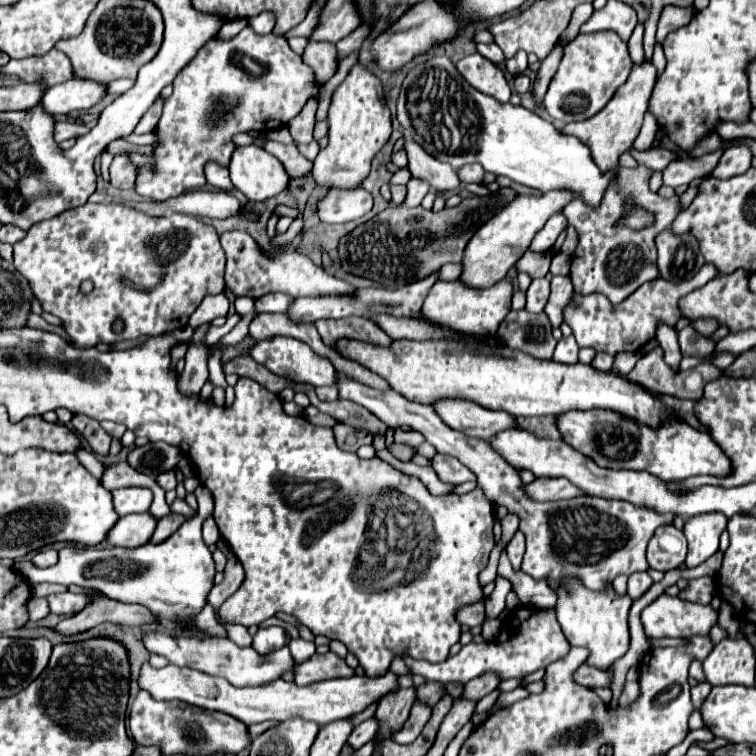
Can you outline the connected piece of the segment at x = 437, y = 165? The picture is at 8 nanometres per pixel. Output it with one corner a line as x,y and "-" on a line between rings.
407,139
403,149
409,159
407,169
411,171
411,175
419,179
429,179
433,191
453,191
461,185
457,171
453,171
453,167
449,167
447,163
441,163
439,159
429,155
421,145

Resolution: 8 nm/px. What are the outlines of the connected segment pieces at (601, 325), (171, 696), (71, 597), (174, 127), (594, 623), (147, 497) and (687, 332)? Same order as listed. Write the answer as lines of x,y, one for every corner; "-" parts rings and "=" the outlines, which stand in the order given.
705,263
701,271
691,281
685,283
669,283
661,277
645,283
645,287
639,287
629,299
625,299
619,305
609,303
605,295
573,295
571,303
565,309
565,323
573,329
573,335
579,343
579,347
593,347
595,351
605,351
611,355
617,355
621,351
639,351
647,341
655,337
657,325
665,323
669,327
675,327
681,319
681,311
677,301
691,293
693,289
703,287
711,279
719,275
719,269
711,263
=
147,661
141,665
139,687
145,689
155,701
183,701
207,711
221,711
227,713
245,725
249,723
263,723
263,721
281,721
291,719
293,715
301,719
315,721
317,725
325,725
337,719
347,719
355,713
365,711
371,703
377,703
381,697
395,693
399,689
399,681
395,673
387,673
381,679
365,679
363,677
339,677
339,679
327,679
319,683
311,683
305,687
295,685
293,681
275,679
275,683
255,685
255,687
233,687
229,681
221,677
211,677
201,671
191,671
187,667
167,665
161,669
151,667
=
61,593
61,595
51,595
49,597
49,605
53,609
53,613
59,615
75,615
81,609
85,609
87,605
87,597
85,595
75,595
75,593
=
249,25
237,33
229,41
219,41
211,39
197,51
197,55
179,71
179,75
173,81
173,93
165,101
163,117
157,125
157,137
159,143
155,145
155,171
149,171
147,167
139,169
137,175
137,185
135,191
141,197
147,199
169,199
173,195
181,195
185,191
193,189
203,189
205,183
205,173
203,165
209,159
217,159
221,165
229,165
229,155
233,153
233,143
231,137
241,131
269,131
269,129
279,129
287,125
289,119
293,119
303,105
309,99
317,99
321,95
319,81
315,79
313,69
309,69
307,63
303,63
301,55
297,55
285,37
277,35
257,35
=
547,579
547,585
557,593
557,605
555,615
563,629
565,639
571,645
587,647
591,651
587,665
609,669
613,661
625,655
629,649
629,627
627,627
627,613
631,607
629,595
617,595
613,585
605,587
603,591
591,591
587,589
581,579
=
125,487
113,491
115,511
125,517
129,513
143,513
149,509
153,501
153,493
147,487
=
685,327
679,331
679,345
683,355
695,355
695,357
707,357
715,351
715,341
697,333
693,327

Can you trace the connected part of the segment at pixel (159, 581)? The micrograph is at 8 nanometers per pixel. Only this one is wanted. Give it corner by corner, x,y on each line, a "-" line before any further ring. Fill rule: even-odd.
201,517
187,519
163,543
147,543
135,549
113,547
63,547
57,551
59,561
53,567
39,569
31,561
17,561
13,567
31,583
61,583
79,585
87,591
99,591
121,603
141,603
161,617
161,625
169,631
183,631
183,625
173,623
173,617
197,615
205,607
205,597
213,587
215,563
209,547
201,541

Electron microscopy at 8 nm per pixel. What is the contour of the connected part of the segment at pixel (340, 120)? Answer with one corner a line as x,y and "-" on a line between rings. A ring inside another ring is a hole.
355,63
343,83
333,91
329,105
329,145
313,161
313,179
317,183
327,183
329,187
357,187
371,171
371,161
375,153
387,143
391,135
391,113
383,97
381,81
361,63

